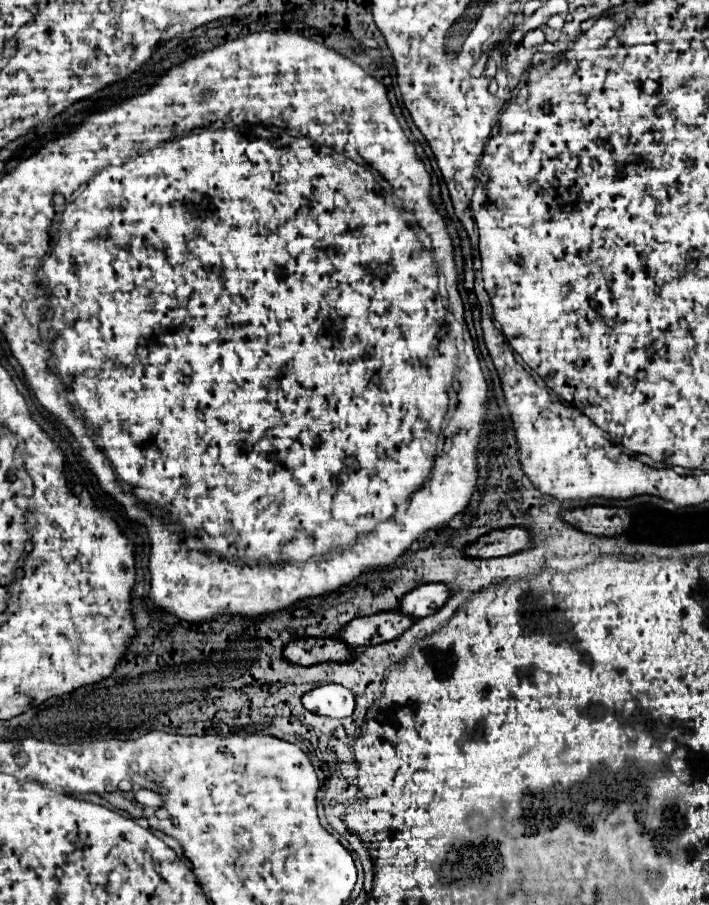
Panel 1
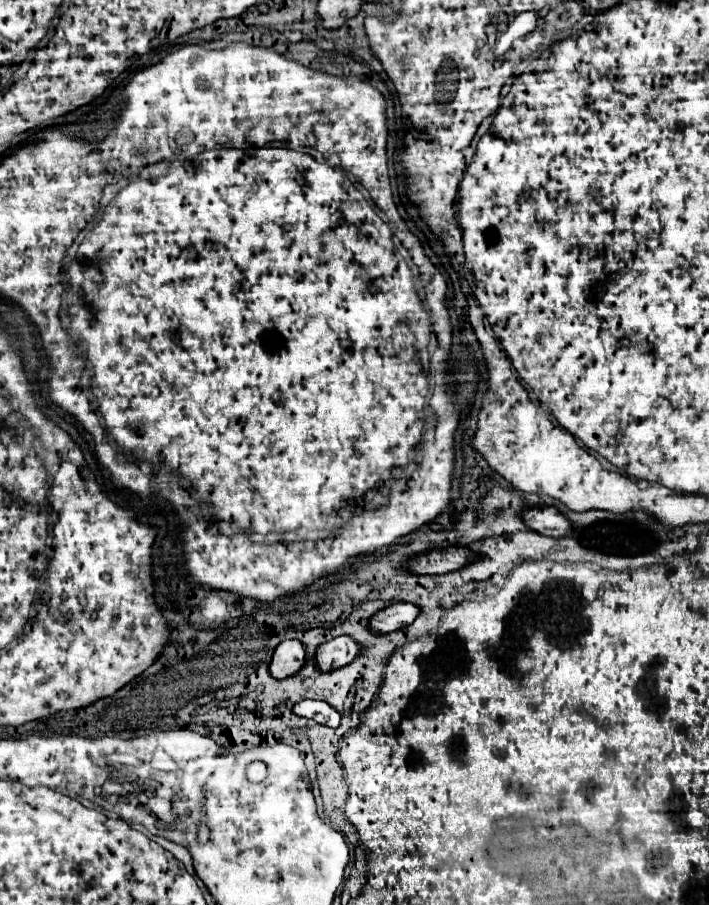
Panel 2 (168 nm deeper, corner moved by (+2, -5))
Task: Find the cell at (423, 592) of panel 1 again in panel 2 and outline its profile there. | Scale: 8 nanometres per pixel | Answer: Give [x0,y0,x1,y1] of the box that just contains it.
[370,602,420,634]

